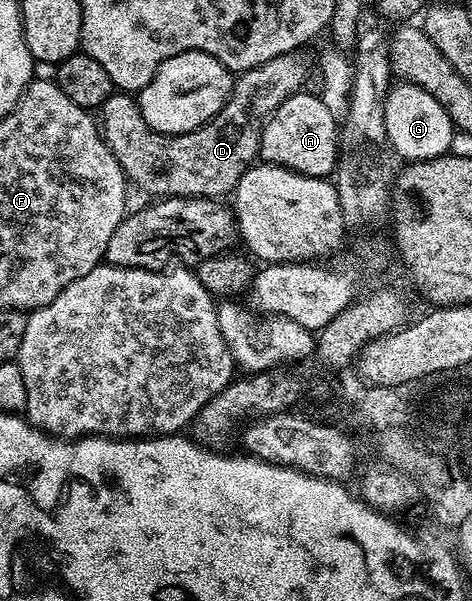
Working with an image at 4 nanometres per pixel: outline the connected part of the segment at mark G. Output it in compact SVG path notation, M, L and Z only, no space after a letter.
M396 83L387 90L385 99L385 125L388 143L397 158L405 162L429 161L443 157L451 150L454 126L450 115L422 87L407 83Z

